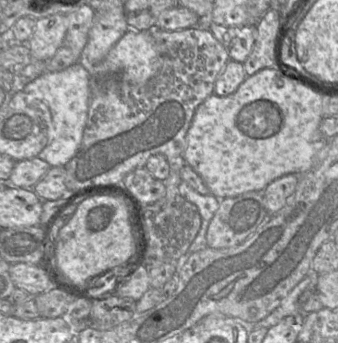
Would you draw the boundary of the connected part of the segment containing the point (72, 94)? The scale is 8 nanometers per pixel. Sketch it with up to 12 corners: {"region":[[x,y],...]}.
{"region":[[81,62],[23,91],[46,102],[51,139],[37,157],[65,166],[82,142],[92,93]]}

